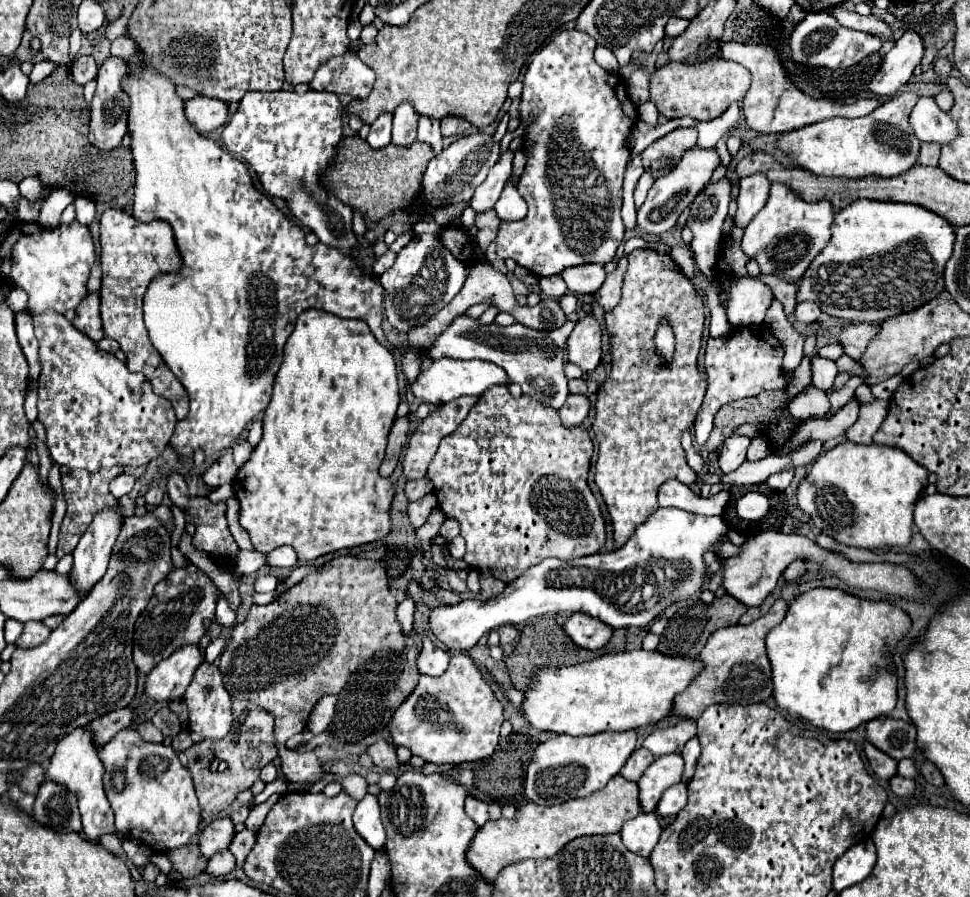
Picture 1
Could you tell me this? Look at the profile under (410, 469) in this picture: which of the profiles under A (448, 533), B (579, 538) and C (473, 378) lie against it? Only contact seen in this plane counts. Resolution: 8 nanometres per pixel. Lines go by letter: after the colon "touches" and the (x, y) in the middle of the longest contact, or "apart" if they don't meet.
A: apart
B: touches (449, 434)
C: touches (457, 398)

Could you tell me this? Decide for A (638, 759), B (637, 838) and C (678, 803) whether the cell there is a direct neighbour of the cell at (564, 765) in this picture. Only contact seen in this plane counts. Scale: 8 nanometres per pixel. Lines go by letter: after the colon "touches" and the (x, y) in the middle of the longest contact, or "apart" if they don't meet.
A: touches (626, 761)
B: apart
C: apart

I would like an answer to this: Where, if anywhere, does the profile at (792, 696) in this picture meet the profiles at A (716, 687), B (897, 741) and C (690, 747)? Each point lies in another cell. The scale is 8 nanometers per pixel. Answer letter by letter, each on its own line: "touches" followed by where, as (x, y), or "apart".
A: touches (767, 654)
B: touches (875, 718)
C: apart

